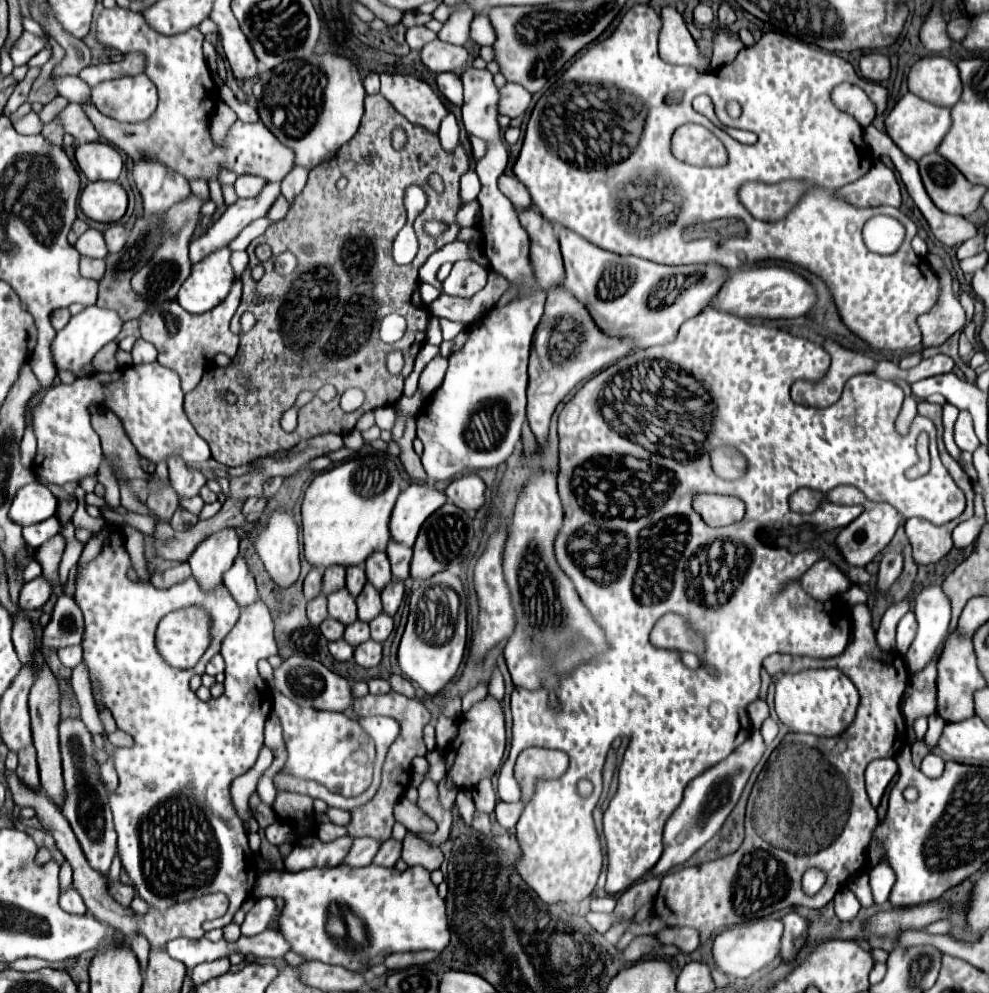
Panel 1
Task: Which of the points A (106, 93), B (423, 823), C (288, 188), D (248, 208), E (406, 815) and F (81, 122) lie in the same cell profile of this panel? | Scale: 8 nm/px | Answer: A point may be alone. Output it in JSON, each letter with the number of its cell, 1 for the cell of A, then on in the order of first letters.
{"A":1,"B":2,"C":3,"D":4,"E":2,"F":5}

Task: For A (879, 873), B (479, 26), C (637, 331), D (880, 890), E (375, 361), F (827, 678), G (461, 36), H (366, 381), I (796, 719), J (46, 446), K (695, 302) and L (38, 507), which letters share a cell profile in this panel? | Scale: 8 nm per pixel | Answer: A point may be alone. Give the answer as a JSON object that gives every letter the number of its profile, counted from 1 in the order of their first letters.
{"A":1,"B":2,"C":3,"D":1,"E":4,"F":5,"G":6,"H":4,"I":5,"J":7,"K":3,"L":8}

